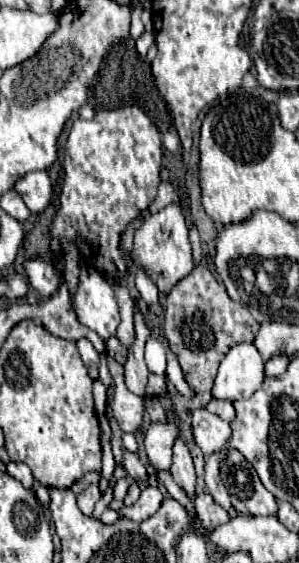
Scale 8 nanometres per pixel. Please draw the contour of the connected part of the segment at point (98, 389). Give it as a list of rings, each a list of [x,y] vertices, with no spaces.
[[[97,377],[95,379],[95,383],[93,383],[93,397],[95,397],[95,409],[97,409],[97,413],[105,413],[105,391],[107,391],[107,387],[103,385],[103,381]]]

